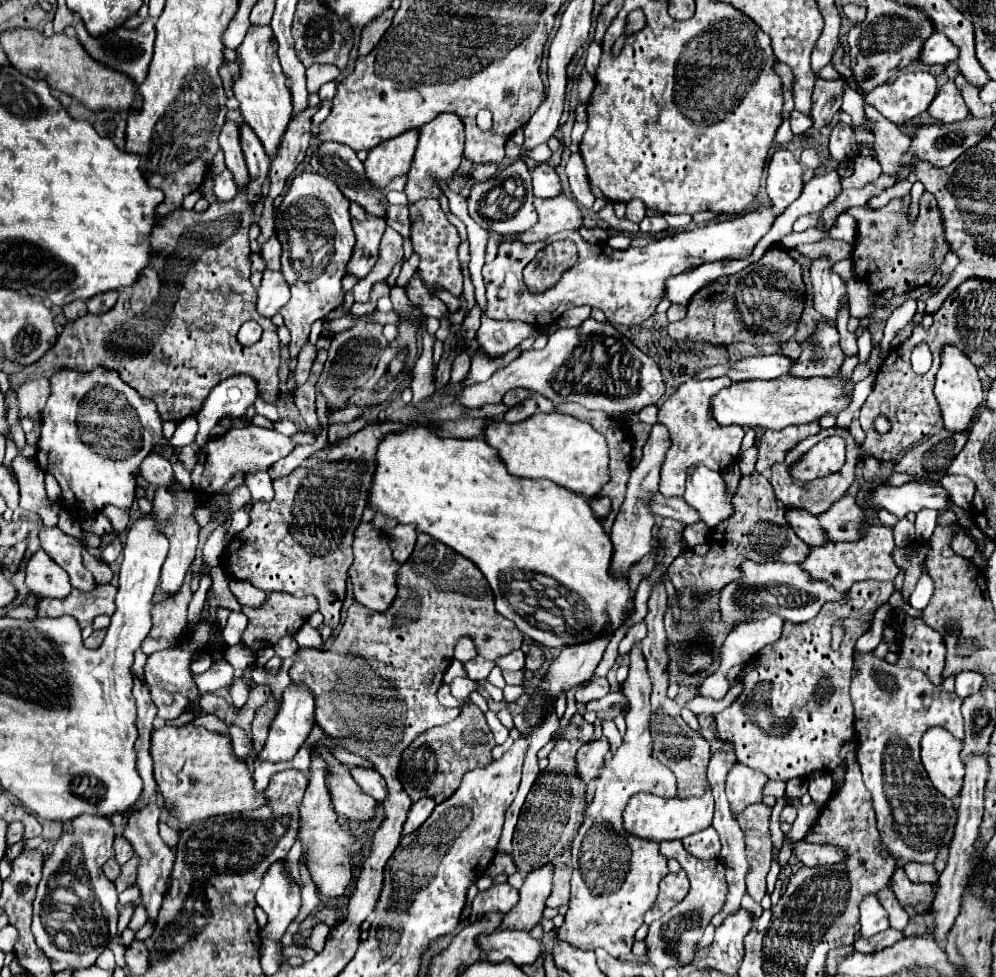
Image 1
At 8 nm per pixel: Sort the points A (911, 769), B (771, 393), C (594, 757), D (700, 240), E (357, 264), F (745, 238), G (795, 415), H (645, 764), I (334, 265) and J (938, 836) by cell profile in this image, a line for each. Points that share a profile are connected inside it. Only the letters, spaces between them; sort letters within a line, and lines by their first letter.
A J
B G
C
D F
E
H
I

